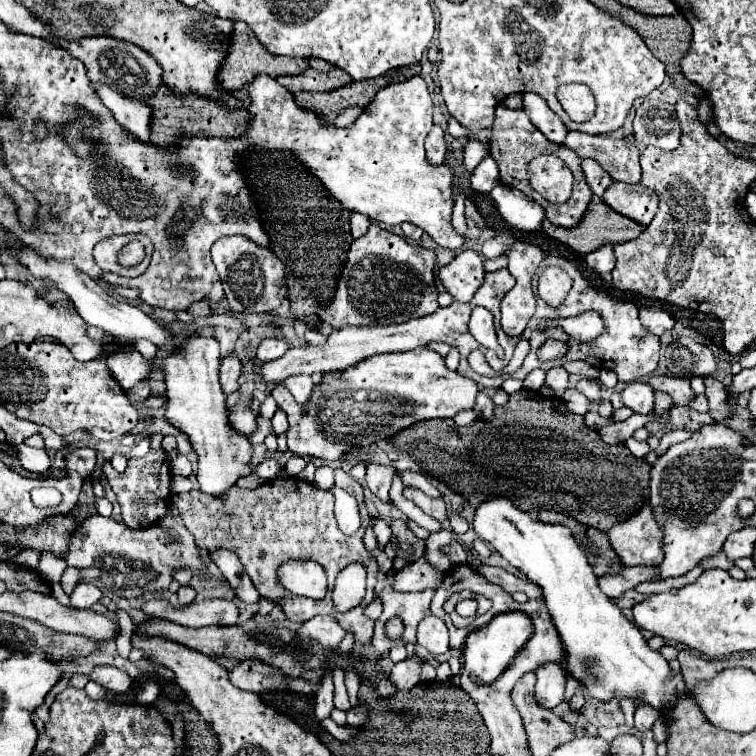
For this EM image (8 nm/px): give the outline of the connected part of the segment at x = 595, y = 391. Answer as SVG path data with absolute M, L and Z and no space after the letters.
M582 379L578 382L576 389L585 396L588 396L592 402L600 402L600 385L588 379Z

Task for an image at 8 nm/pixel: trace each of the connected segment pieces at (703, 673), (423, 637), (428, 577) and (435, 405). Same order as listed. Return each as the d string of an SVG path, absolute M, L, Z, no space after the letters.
M682 650L678 654L680 666L682 666L682 676L686 680L686 688L694 688L700 680L710 680L714 678L720 670L724 670L728 664L734 666L734 660L708 660L702 664L700 656L694 656L688 650Z
M426 616L418 624L418 644L428 650L434 658L448 650L448 628L438 616Z
M418 558L394 574L392 588L396 592L420 592L426 588L438 588L442 578L444 572L432 568L424 558Z
M424 346L398 354L372 356L346 368L344 374L336 374L314 386L310 402L302 408L282 386L276 386L272 396L278 408L288 414L288 448L294 454L338 460L352 446L370 446L420 420L454 418L462 410L472 410L478 392L480 388L474 380L446 368L444 358Z

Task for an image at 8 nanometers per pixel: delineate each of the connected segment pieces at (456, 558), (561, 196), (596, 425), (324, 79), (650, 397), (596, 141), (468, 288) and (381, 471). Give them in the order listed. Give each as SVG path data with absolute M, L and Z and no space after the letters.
M454 540L448 548L444 548L444 552L450 556L450 560L454 562L454 564L466 564L466 550L464 550L464 546L458 542L458 540Z
M552 154L538 156L528 164L528 170L532 188L546 200L562 204L570 198L572 172L566 168L566 164L562 164L558 156Z
M588 412L586 416L584 416L584 422L586 422L586 426L588 428L594 428L594 430L600 430L602 426L612 424L612 420L610 418L602 418L598 412Z
M340 68L324 74L324 72L316 72L316 70L308 70L304 74L298 76L286 76L282 78L282 84L292 92L332 92L336 88L348 86L354 80L350 80L350 76L346 76L346 72L342 72Z
M630 382L622 392L622 402L636 414L650 414L654 410L654 388L648 382Z
M584 132L568 134L564 144L570 148L572 148L572 136L582 136L580 156L598 160L602 168L606 168L606 172L612 176L614 182L626 182L626 184L640 182L642 169L638 162L638 150L636 152L630 150L622 140L590 136Z
M474 250L460 252L450 264L440 268L440 280L458 302L470 302L484 280L484 260Z
M366 464L366 484L372 490L372 494L376 494L382 502L392 504L390 500L390 484L392 484L392 476L394 476L394 468L390 466L380 466L380 464Z

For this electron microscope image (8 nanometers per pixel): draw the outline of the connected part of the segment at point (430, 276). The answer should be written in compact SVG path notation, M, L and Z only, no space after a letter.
M372 224L362 238L352 242L336 294L328 306L320 308L318 316L332 328L390 326L428 316L440 308L434 280L436 262L434 250L410 244L406 238Z

